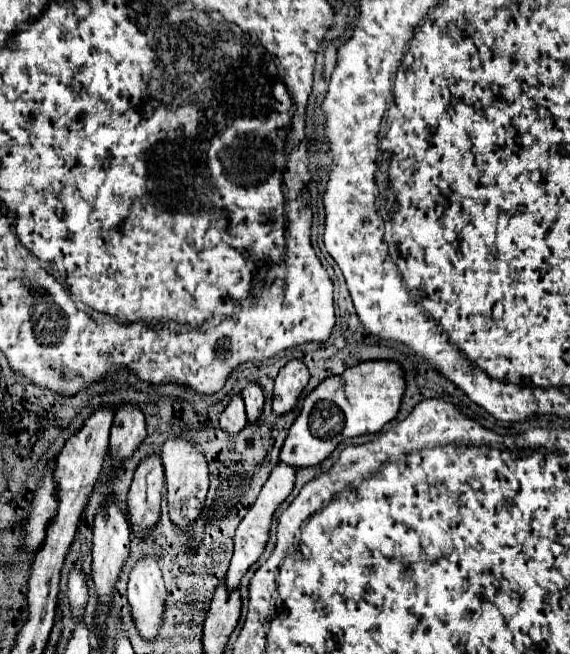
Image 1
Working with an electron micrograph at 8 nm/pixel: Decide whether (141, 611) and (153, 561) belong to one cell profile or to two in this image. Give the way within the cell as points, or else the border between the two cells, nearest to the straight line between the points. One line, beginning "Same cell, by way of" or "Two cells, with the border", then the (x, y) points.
Same cell, by way of (148, 586)

